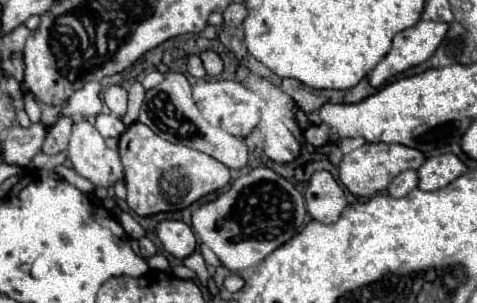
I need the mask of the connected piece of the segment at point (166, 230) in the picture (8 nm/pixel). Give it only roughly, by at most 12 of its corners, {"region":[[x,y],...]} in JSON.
{"region":[[160,221],[156,235],[178,259],[196,249],[192,229],[182,221]]}

